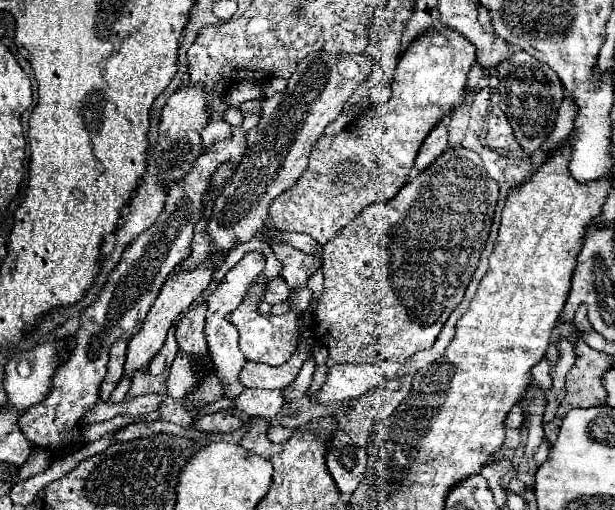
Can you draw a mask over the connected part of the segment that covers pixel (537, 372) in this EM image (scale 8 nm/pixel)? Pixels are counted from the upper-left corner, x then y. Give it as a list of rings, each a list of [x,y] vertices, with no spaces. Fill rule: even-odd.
[[[541,360],[541,362],[531,370],[530,386],[536,386],[537,390],[541,390],[543,394],[547,394],[551,385],[552,379],[549,378],[549,364]]]

